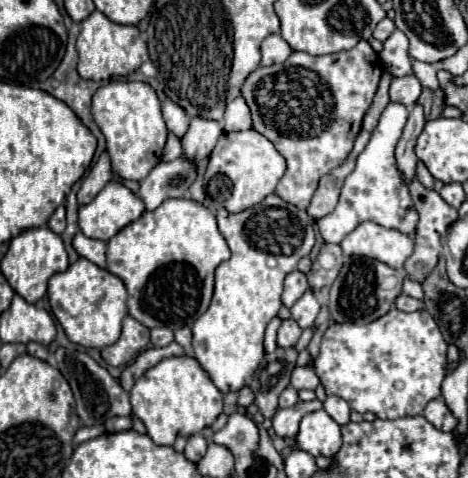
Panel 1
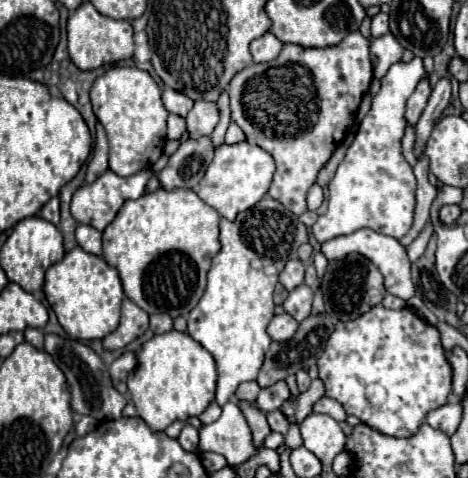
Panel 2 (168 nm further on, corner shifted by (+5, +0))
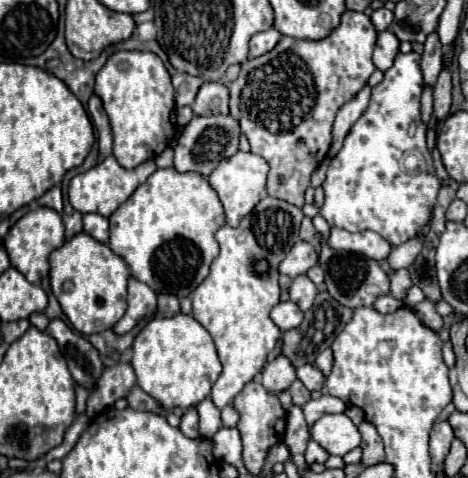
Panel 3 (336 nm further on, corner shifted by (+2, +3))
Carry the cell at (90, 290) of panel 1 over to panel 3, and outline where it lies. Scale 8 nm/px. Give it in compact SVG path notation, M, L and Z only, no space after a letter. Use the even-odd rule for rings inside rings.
M87 232L75 234L61 248L53 250L51 262L51 290L59 300L65 316L81 334L95 334L113 328L127 310L127 278L129 268L107 244L97 242Z

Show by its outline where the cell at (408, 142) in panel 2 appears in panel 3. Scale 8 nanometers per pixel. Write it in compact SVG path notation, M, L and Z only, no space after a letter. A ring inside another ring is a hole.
M425 86L423 96L421 96L421 118L423 118L423 122L429 122L431 114L433 114L433 86Z

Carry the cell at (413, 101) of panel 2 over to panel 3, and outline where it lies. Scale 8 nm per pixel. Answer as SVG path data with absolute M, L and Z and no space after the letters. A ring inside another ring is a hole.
M437 32L429 34L429 38L423 46L425 46L425 50L423 50L423 60L421 60L421 70L423 70L425 84L433 86L439 72L441 72L441 68L443 68L443 50L439 46Z

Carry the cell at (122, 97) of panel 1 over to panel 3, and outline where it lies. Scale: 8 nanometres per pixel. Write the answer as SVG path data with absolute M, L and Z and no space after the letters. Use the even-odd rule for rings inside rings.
M139 50L113 52L97 74L95 94L103 100L109 114L113 156L123 168L131 170L141 162L159 156L171 144L177 130L173 84L163 60L157 54Z

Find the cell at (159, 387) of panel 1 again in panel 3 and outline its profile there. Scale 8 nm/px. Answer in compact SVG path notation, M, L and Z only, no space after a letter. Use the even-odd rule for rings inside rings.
M177 312L175 316L155 316L133 342L131 366L137 376L137 384L165 408L191 408L205 400L213 382L221 374L221 362L211 334L191 316Z

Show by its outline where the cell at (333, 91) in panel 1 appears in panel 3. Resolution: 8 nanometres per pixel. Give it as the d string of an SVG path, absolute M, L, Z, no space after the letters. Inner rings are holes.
M345 10L341 24L321 40L297 40L283 36L273 50L241 64L237 80L229 84L231 116L239 120L243 134L251 144L251 152L259 154L269 164L267 194L295 206L303 206L309 178L331 146L331 128L337 110L349 102L369 80L375 66L371 54L377 42L377 30L363 12Z

